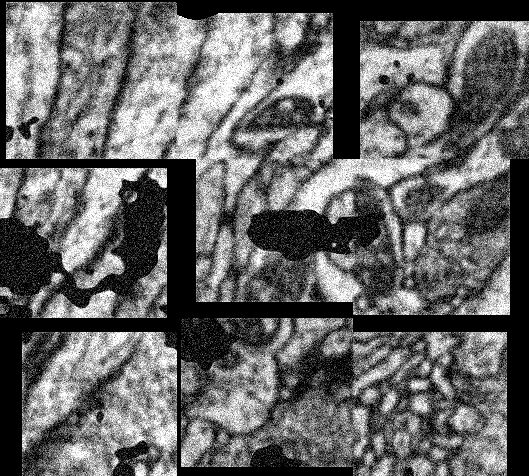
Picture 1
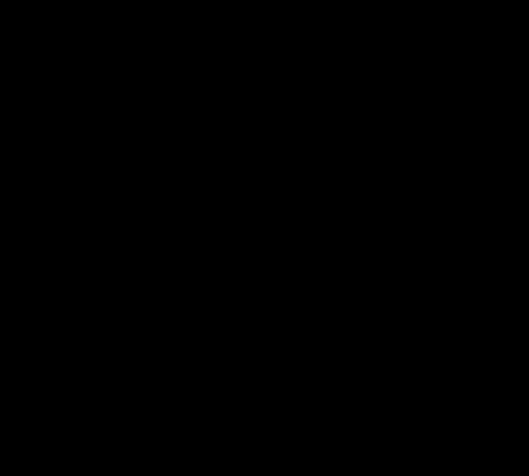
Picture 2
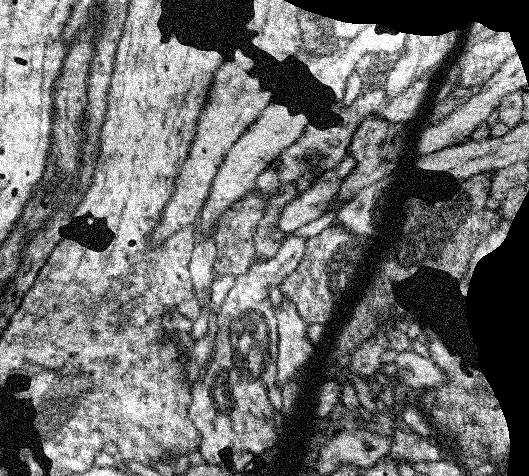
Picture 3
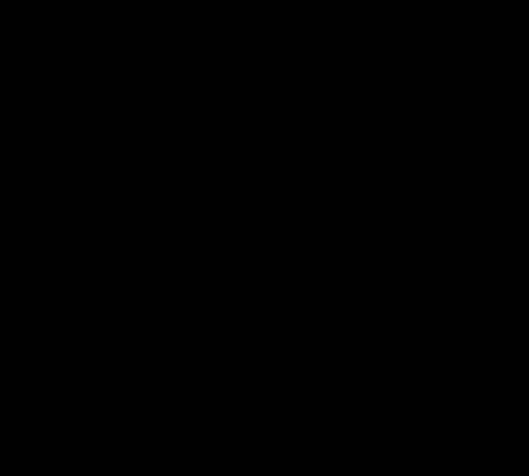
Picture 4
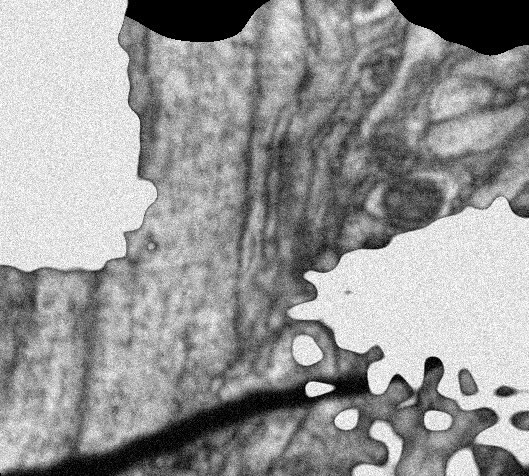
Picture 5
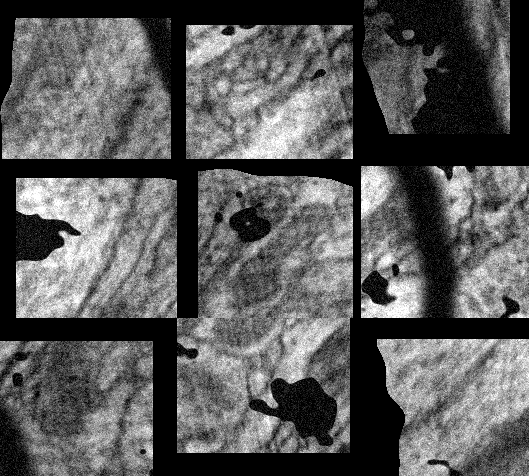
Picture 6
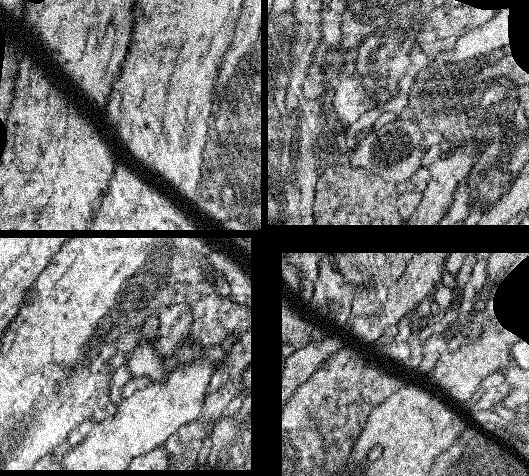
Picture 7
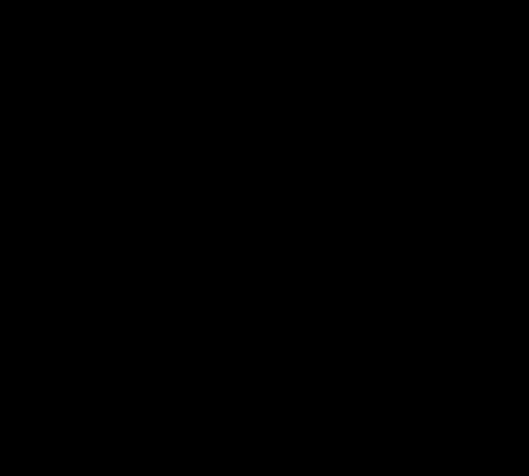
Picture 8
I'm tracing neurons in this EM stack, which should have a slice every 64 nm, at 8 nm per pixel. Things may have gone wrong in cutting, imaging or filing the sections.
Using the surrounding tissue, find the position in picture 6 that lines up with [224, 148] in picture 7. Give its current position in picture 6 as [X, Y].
[38, 354]

